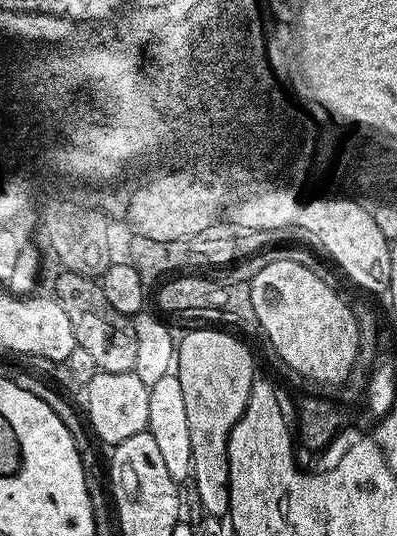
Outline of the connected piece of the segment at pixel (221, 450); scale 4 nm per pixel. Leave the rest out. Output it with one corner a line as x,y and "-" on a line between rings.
204,326
180,338
175,348
175,371
183,382
187,422
191,422
193,473
191,481
199,490
204,515
225,518
229,514
229,432
247,406
255,379
253,356
241,340
217,326

